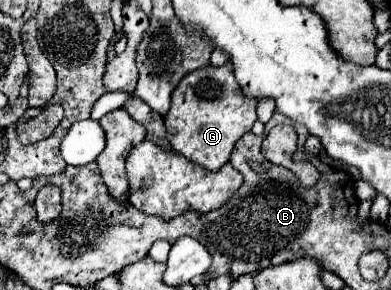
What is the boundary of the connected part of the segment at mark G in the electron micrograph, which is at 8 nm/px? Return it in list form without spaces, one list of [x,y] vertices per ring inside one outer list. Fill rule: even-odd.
[[[231,64],[207,66],[187,74],[171,96],[171,110],[165,116],[167,140],[175,152],[207,170],[219,170],[229,162],[235,142],[247,134],[257,120],[257,102],[241,94]],[[235,110],[235,116],[231,114]]]

